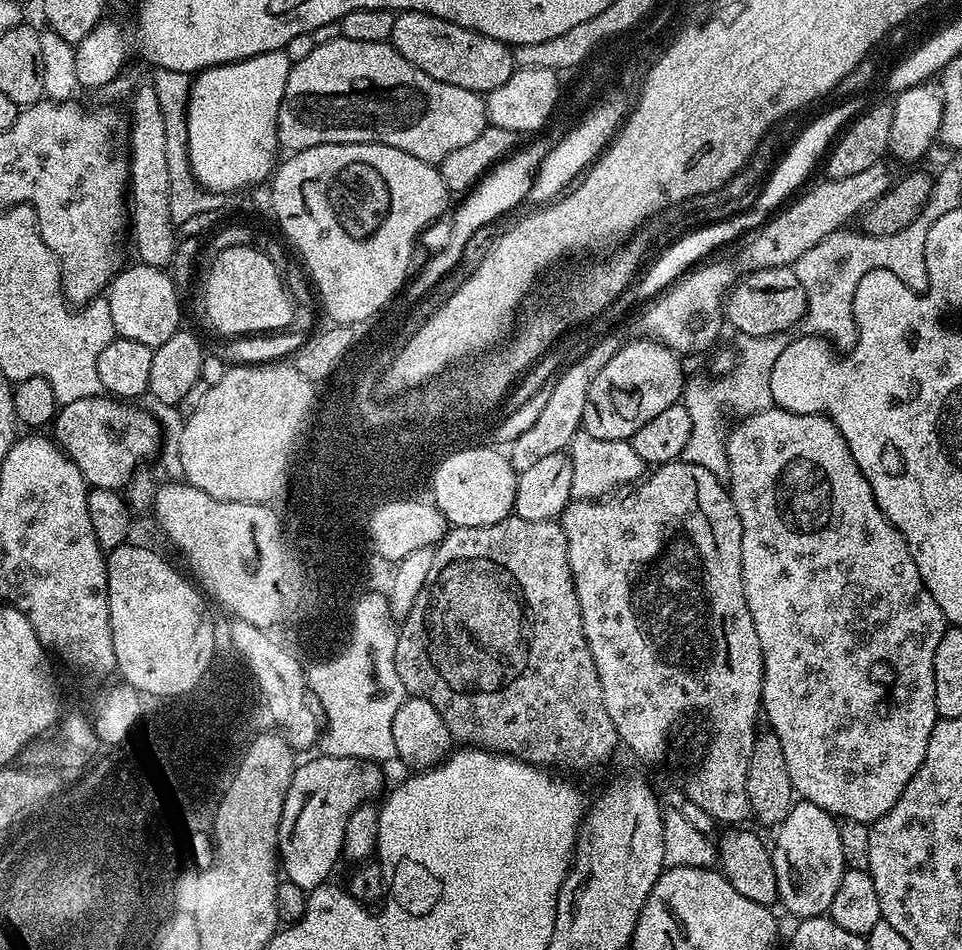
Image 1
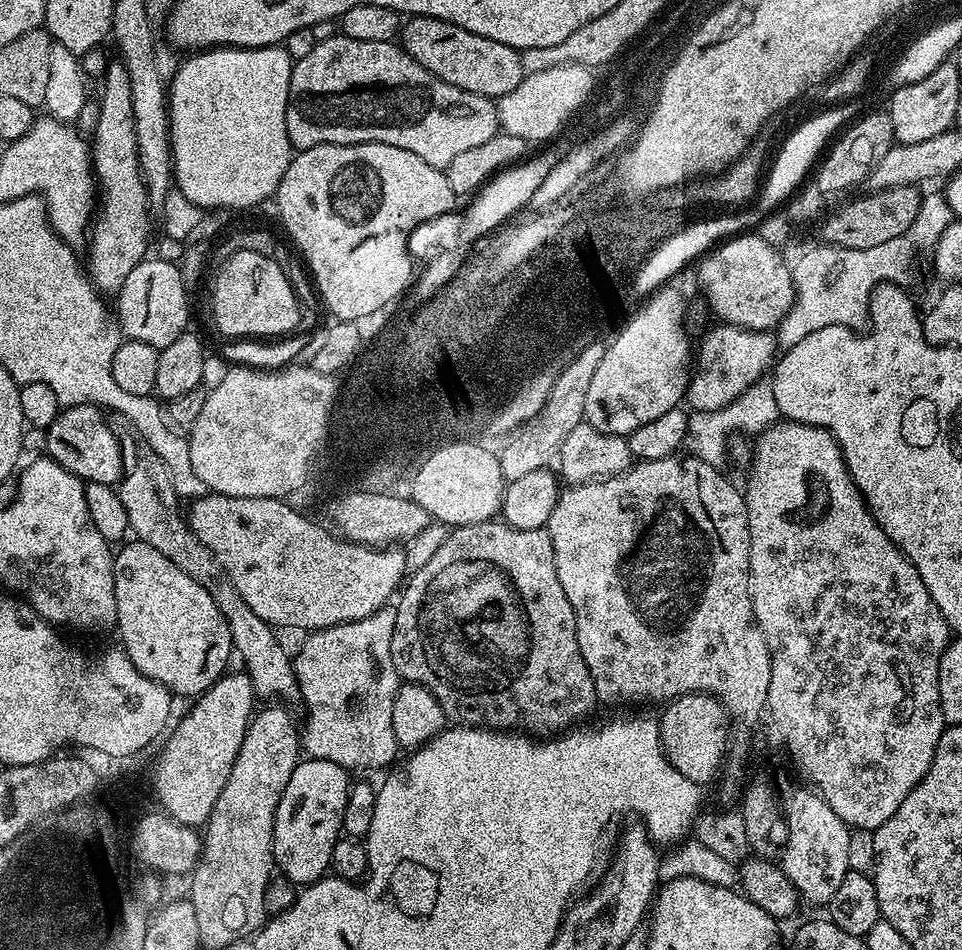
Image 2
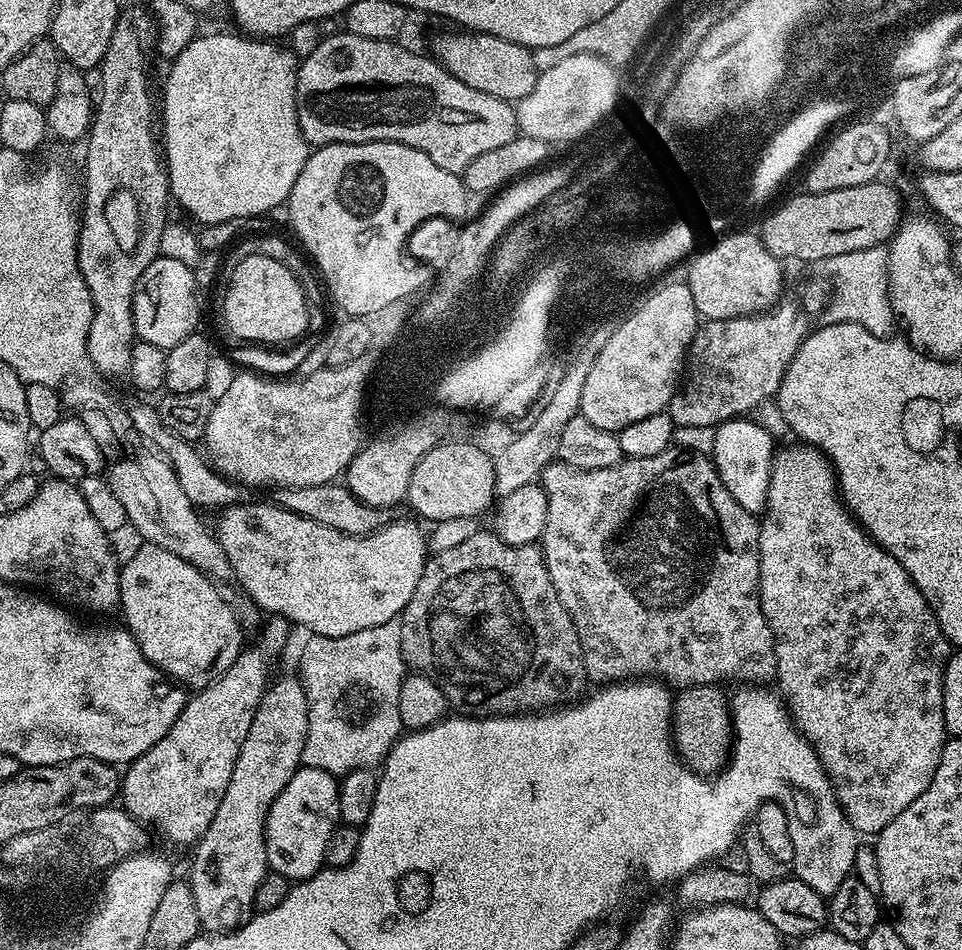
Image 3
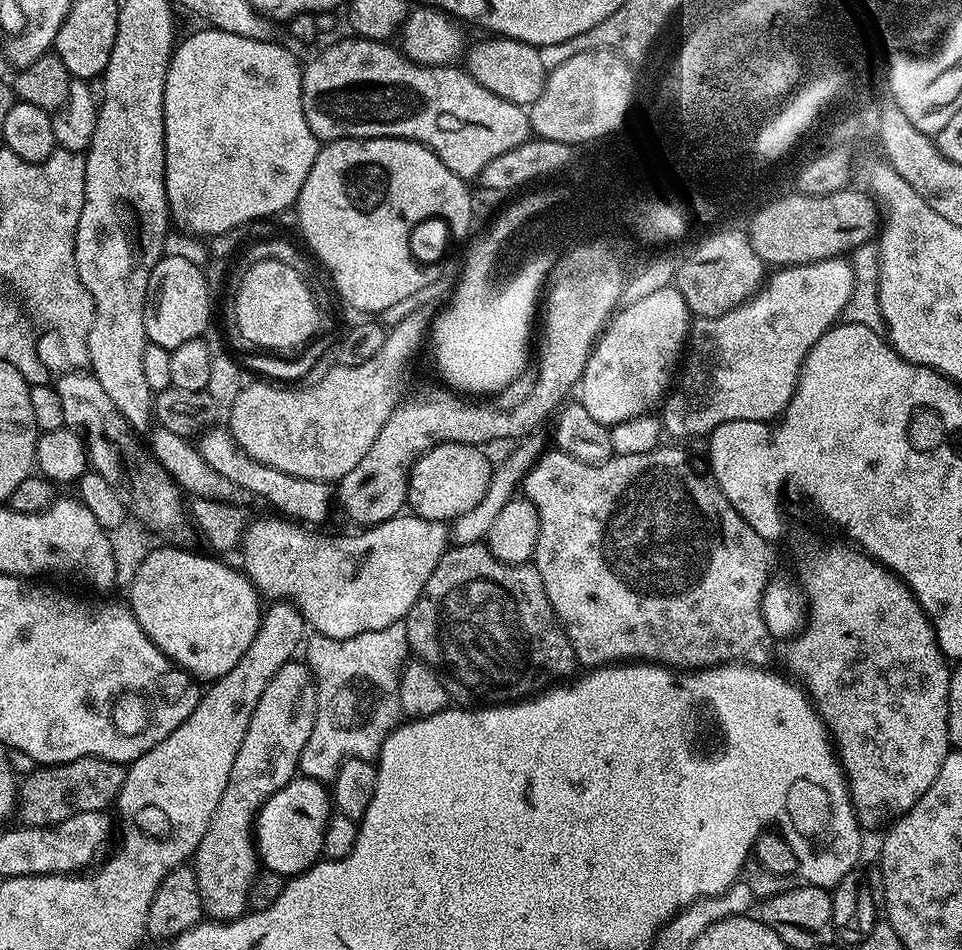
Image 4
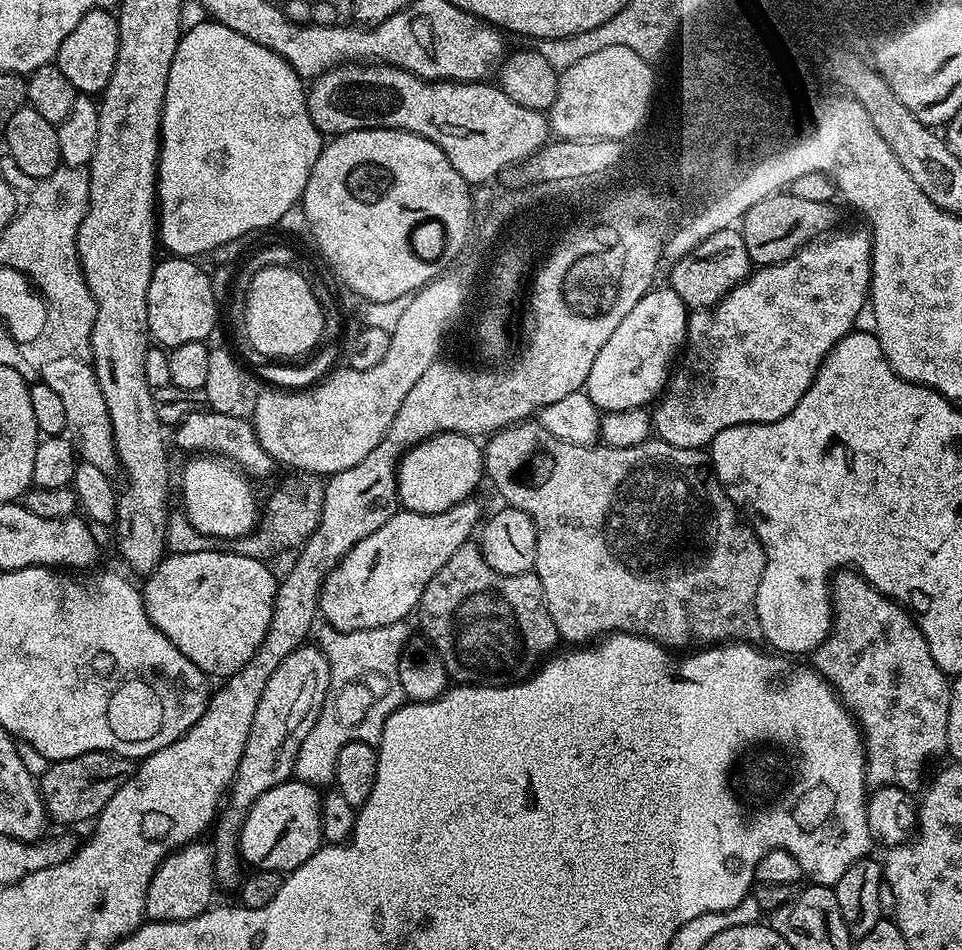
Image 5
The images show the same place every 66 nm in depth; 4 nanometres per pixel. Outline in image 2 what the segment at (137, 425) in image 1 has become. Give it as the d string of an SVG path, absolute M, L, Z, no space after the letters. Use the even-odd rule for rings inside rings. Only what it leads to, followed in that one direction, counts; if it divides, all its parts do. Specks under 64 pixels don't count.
M75 404L72 408L64 408L46 430L47 459L58 462L58 466L70 470L89 484L119 485L120 477L124 475L124 459L117 433L108 429L104 416L105 413L94 404Z

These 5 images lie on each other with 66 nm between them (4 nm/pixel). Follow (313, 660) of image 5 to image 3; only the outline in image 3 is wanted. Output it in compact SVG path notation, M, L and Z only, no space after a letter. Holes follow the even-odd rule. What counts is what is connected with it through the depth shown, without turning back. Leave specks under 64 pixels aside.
M292 676L269 683L254 722L250 722L246 742L238 750L238 762L234 762L234 774L230 774L230 786L226 786L226 794L218 802L214 822L194 848L196 857L190 877L194 906L198 906L201 929L212 934L239 928L253 915L254 890L270 871L264 823L270 806L301 767L302 746L308 733L308 692L304 681Z

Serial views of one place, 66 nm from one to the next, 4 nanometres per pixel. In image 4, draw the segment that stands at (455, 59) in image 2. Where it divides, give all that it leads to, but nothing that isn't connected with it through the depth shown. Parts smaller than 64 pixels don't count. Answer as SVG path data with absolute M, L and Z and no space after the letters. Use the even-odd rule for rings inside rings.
M484 38L467 49L462 64L468 75L478 82L478 86L486 86L490 94L498 94L498 98L506 98L506 102L514 102L521 106L531 106L541 92L544 91L546 70L542 60L538 58L538 48L521 40L503 38Z

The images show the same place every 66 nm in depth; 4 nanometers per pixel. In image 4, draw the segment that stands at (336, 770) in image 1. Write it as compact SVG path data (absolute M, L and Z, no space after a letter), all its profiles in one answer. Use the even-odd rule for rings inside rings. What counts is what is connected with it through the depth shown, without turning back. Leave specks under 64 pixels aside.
M297 775L266 801L256 816L254 839L259 863L267 871L277 872L285 878L308 871L321 859L324 850L322 838L326 834L328 817L333 812L329 789L311 776Z

